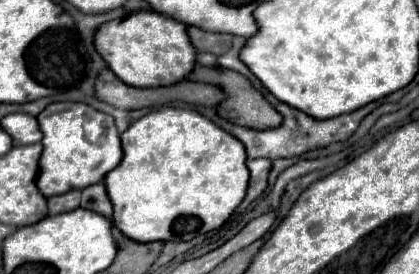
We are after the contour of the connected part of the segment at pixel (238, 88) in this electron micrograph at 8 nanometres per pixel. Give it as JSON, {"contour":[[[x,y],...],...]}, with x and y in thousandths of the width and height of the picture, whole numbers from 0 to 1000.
{"contour":[[[465,241],[461,263],[446,277],[451,292],[470,292],[470,299],[494,299],[494,307],[508,307],[508,314],[523,314],[542,358],[523,380],[523,416],[561,453],[575,453],[575,460],[599,460],[599,467],[613,467],[613,474],[637,474],[637,467],[656,467],[666,460],[671,445],[671,416],[628,358],[628,343],[618,328],[609,328],[594,292],[566,263],[551,263],[551,255],[537,255],[537,248],[523,248],[523,241]]]}

